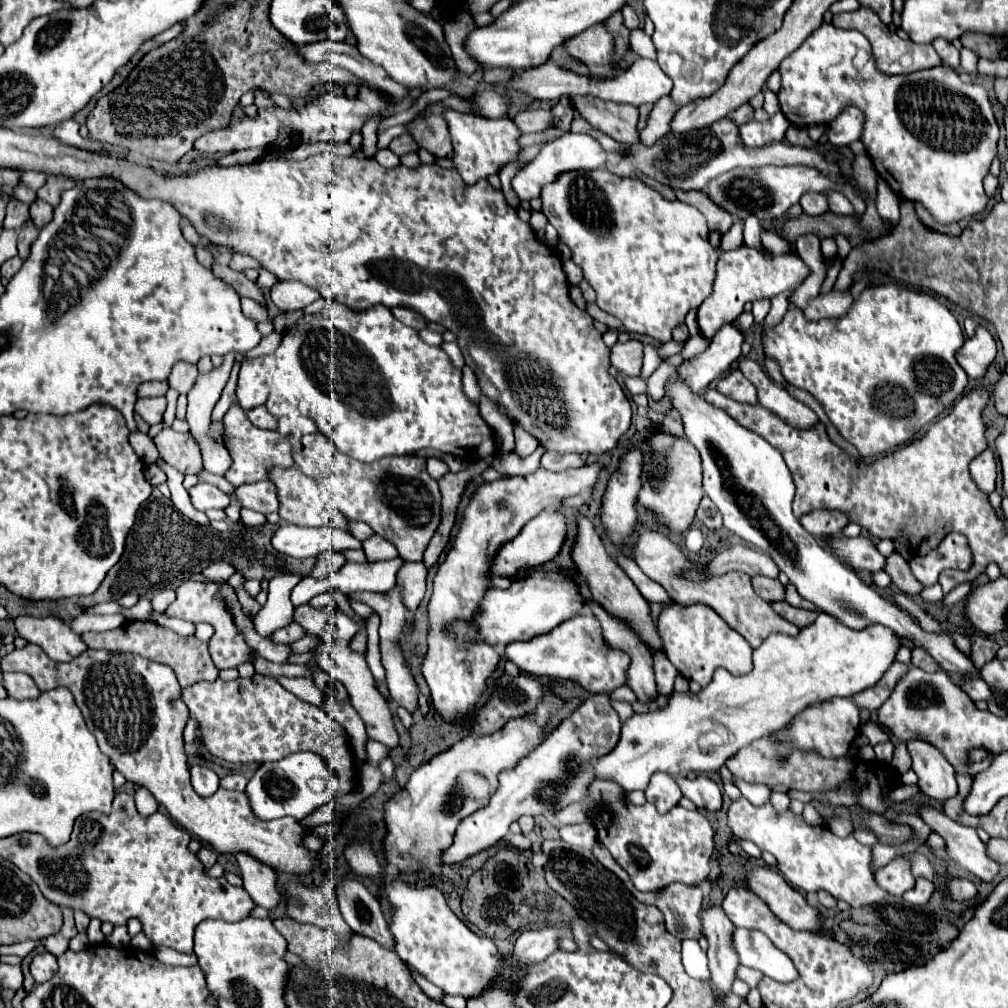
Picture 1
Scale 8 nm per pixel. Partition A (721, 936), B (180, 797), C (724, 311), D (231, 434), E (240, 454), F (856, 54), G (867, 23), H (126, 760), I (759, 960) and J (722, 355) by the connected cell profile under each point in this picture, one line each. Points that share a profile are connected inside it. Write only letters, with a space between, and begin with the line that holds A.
A
B H
C
D E
F
G
I
J

